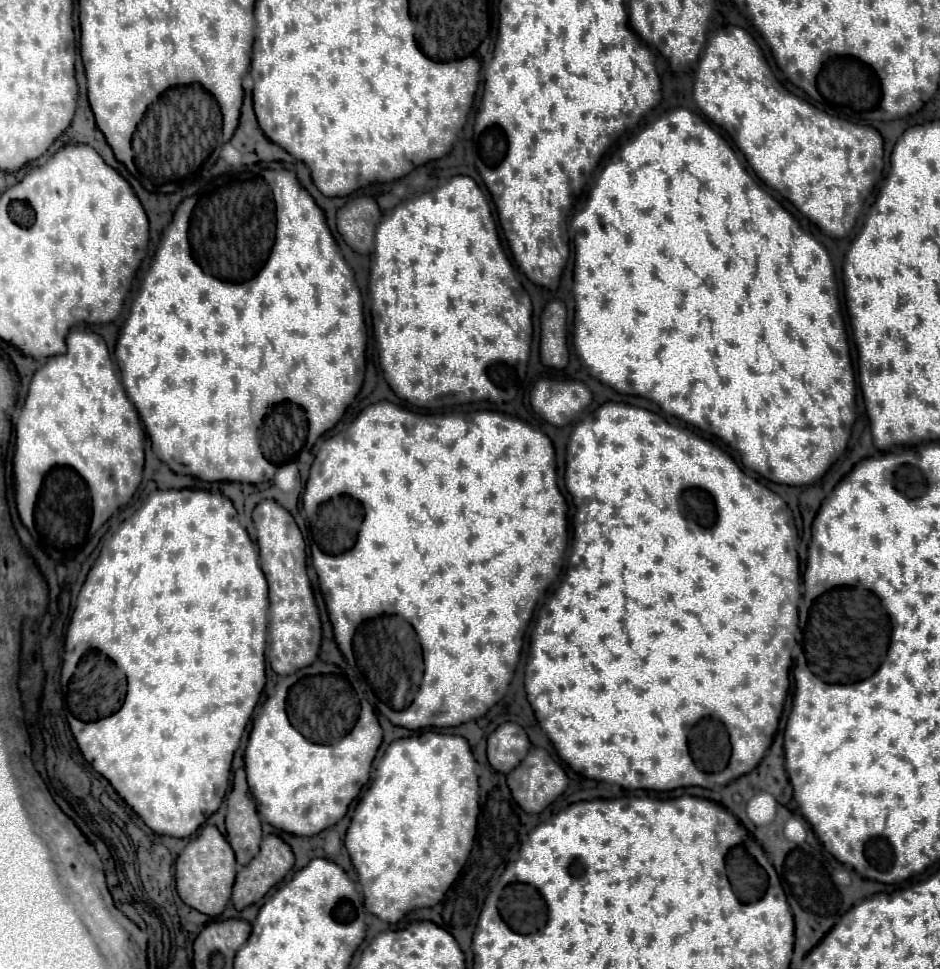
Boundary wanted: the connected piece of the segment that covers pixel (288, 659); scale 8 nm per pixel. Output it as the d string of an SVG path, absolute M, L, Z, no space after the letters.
M261 501L253 509L253 519L257 527L257 545L259 545L259 561L261 561L261 571L267 579L269 586L269 624L268 624L268 650L267 660L271 669L281 677L289 676L301 670L299 667L306 668L314 662L320 660L319 645L321 645L321 621L317 613L317 605L313 599L311 583L307 579L305 571L305 541L301 537L301 531L295 523L295 519L275 501Z

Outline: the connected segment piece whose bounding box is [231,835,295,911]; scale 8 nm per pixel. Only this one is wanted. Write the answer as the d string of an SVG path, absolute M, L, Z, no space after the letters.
M267 835L261 843L259 855L237 873L231 895L235 909L243 911L263 899L263 895L291 871L293 863L295 859L289 845L277 835Z

